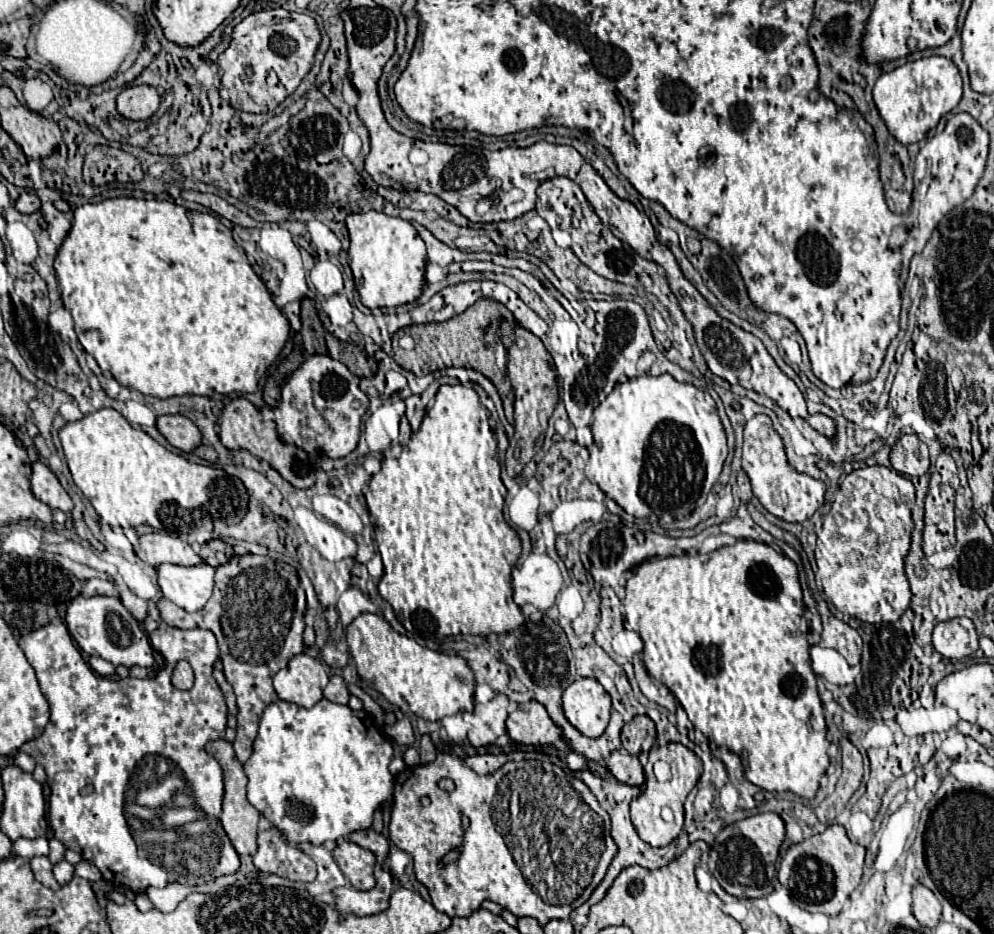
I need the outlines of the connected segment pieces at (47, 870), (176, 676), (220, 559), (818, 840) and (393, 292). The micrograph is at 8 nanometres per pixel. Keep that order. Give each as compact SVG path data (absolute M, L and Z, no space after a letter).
M34 857L30 861L30 867L32 867L32 873L34 877L42 883L42 885L50 885L52 889L58 889L58 881L52 877L52 863L48 861L48 857Z
M180 661L172 673L172 685L176 689L182 689L182 691L188 691L192 689L194 683L194 672L192 667L188 665L187 661Z
M214 539L214 541L208 541L202 545L202 551L200 551L200 557L212 565L212 567L218 567L218 565L224 565L226 561L230 561L234 557L234 549L232 545L220 541L220 539Z
M830 825L824 833L812 835L802 843L790 845L780 861L778 879L796 899L798 907L810 913L838 915L850 893L858 887L864 867L864 847L846 837L842 825Z
M378 211L352 213L346 217L346 227L350 233L350 269L362 305L376 309L416 301L422 293L426 265L424 241L418 237L416 229L400 217L390 217Z

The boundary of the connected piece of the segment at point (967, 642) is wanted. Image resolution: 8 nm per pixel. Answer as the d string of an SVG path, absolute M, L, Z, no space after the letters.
M956 617L934 627L932 643L942 657L960 661L970 657L978 649L978 633L970 619Z

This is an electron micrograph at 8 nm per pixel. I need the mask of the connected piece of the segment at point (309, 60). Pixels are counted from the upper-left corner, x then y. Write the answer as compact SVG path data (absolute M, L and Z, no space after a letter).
M282 7L248 15L234 27L232 43L218 59L222 73L222 99L240 111L274 111L310 73L318 45L320 31L310 15L286 11Z

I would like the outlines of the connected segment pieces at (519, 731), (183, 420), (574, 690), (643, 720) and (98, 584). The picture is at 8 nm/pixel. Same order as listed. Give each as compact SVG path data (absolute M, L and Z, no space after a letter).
M538 701L518 705L506 719L506 731L520 745L550 745L560 739L560 729L550 721L544 705Z
M162 415L158 417L158 431L166 437L166 441L182 451L194 451L202 445L200 429L184 415Z
M578 679L562 695L566 719L590 739L604 733L610 721L610 707L610 695L596 679Z
M638 715L630 719L622 729L622 745L630 755L638 755L646 751L648 745L654 743L655 723L648 715Z
M90 579L86 581L84 589L82 589L84 597L94 597L94 595L108 595L108 597L118 597L118 589L112 581L106 579Z

